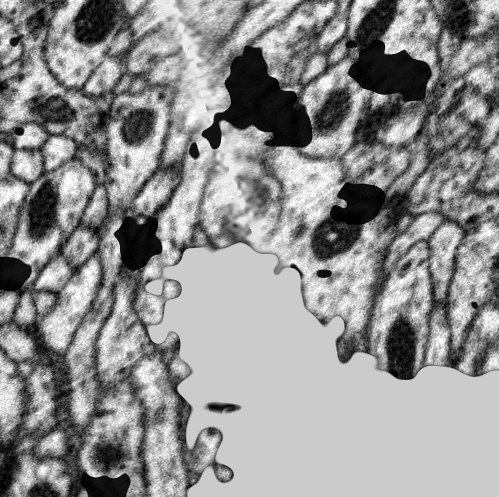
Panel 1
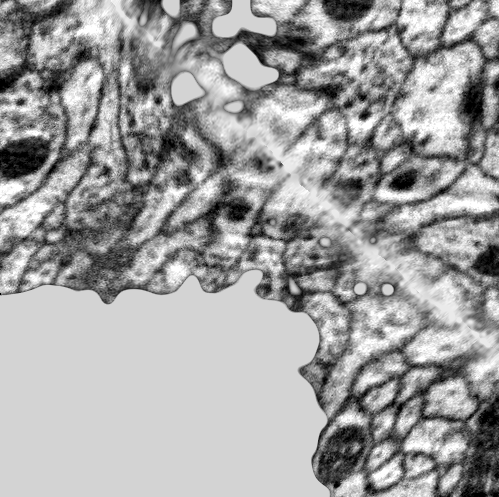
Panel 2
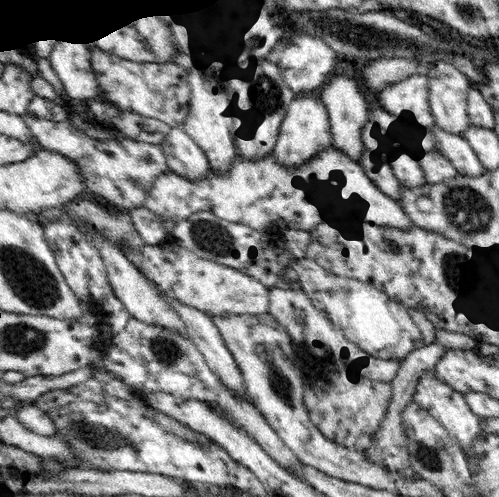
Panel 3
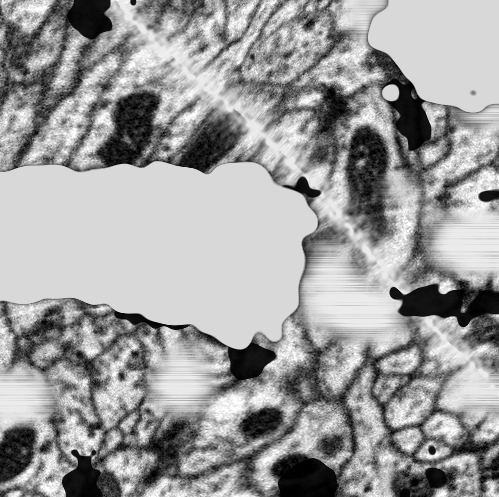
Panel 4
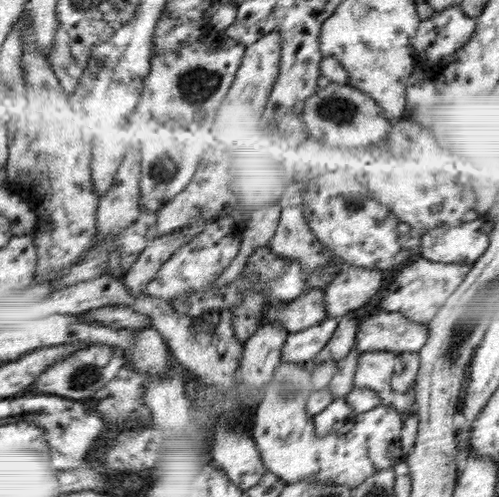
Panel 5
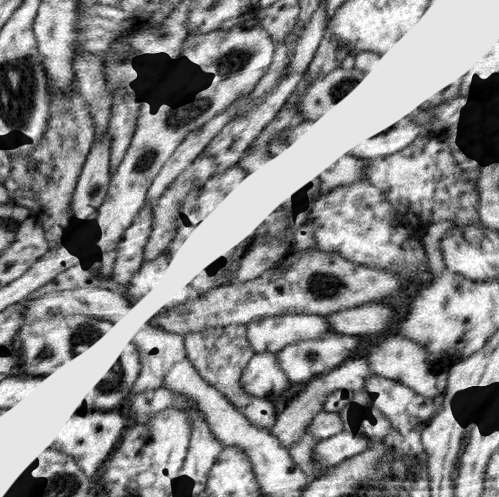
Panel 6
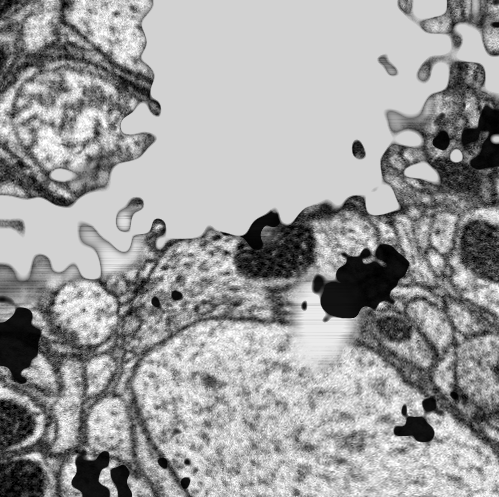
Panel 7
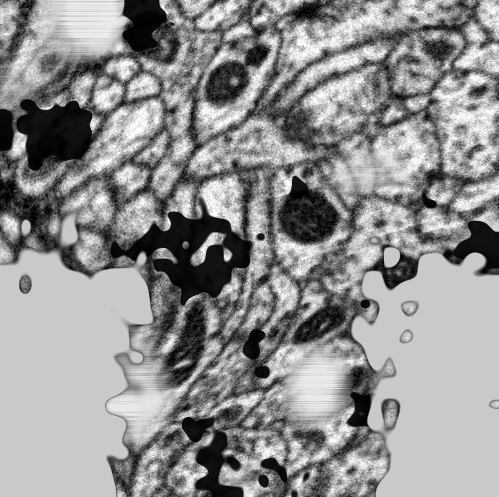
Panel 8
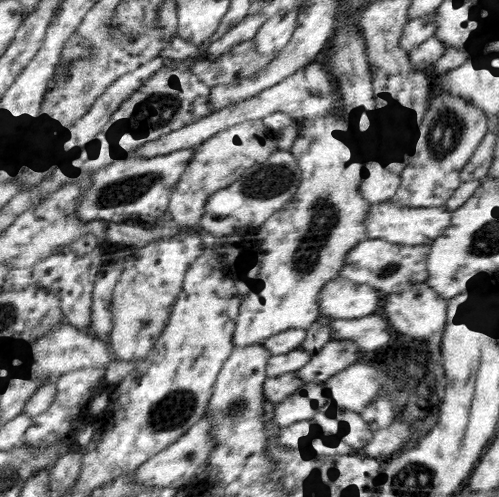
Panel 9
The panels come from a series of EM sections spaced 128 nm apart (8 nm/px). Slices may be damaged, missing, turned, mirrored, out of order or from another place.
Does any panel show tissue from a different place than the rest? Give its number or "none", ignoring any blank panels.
7

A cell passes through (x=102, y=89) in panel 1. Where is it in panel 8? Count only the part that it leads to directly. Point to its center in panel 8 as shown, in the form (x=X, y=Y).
(x=230, y=9)

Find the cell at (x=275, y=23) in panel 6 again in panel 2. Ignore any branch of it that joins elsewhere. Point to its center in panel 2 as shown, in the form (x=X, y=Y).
(x=368, y=79)

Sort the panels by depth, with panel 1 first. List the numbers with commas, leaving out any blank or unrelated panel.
1, 8, 4, 9, 3, 2, 5, 6

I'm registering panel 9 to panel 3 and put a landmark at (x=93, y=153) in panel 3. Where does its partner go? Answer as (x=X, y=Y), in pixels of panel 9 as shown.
(x=368, y=87)

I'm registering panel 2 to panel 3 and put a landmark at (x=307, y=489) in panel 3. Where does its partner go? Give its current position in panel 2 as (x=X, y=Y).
(x=107, y=244)

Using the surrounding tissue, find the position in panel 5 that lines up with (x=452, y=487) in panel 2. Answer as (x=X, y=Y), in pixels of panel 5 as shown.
(x=415, y=427)

